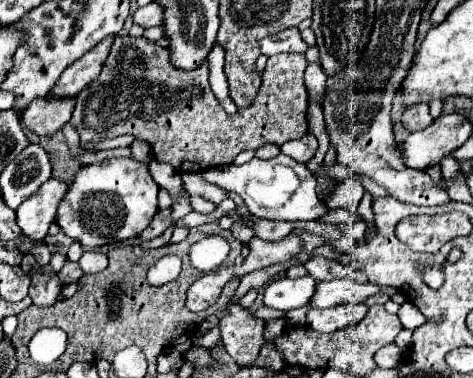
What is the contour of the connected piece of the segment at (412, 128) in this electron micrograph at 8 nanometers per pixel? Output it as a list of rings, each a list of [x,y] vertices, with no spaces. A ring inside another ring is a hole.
[[[418,104],[418,106],[412,106],[410,110],[406,110],[402,114],[400,122],[408,132],[416,132],[416,130],[424,130],[426,126],[430,126],[432,116],[430,116],[426,104]]]

